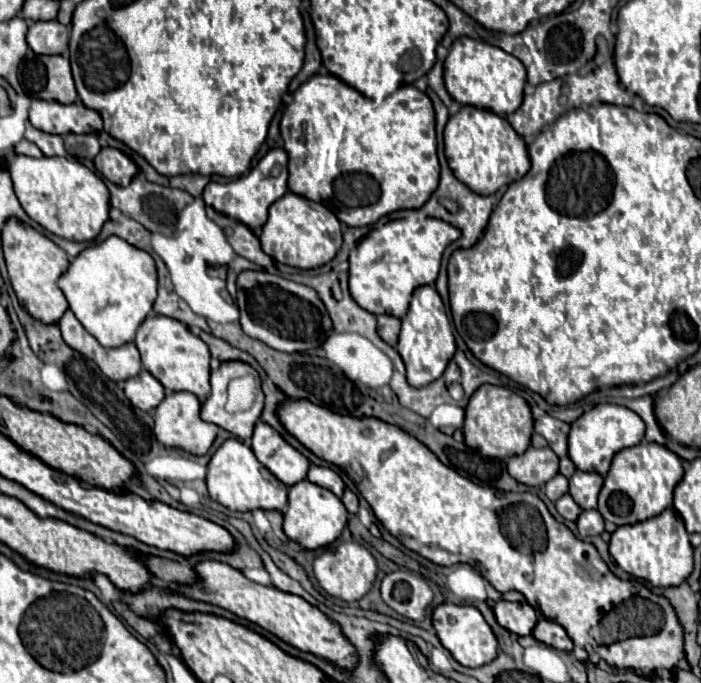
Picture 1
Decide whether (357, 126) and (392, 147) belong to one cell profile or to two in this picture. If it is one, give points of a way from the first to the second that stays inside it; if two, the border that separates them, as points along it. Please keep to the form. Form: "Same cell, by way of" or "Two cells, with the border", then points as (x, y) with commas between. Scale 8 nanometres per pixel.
Same cell, by way of (379, 128)

